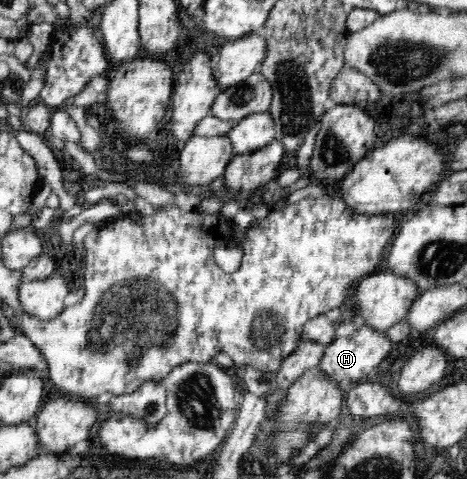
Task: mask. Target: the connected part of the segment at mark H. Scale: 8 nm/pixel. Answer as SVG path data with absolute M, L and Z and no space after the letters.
M361 327L353 334L345 337L335 337L325 348L325 354L319 360L319 370L337 383L343 380L358 381L373 371L393 350L393 342L385 331L375 331L371 327Z

